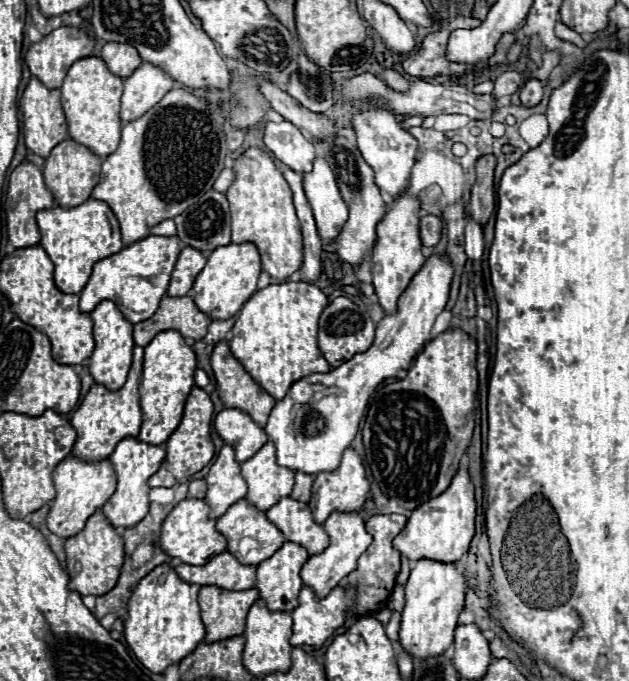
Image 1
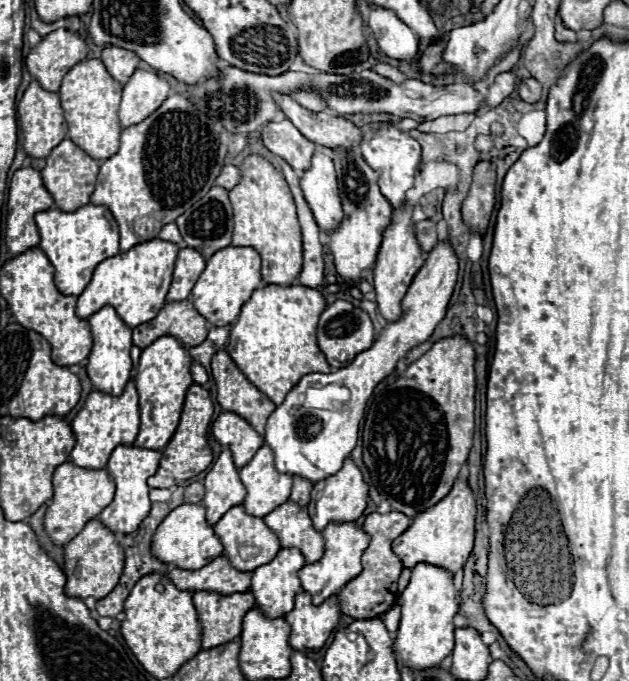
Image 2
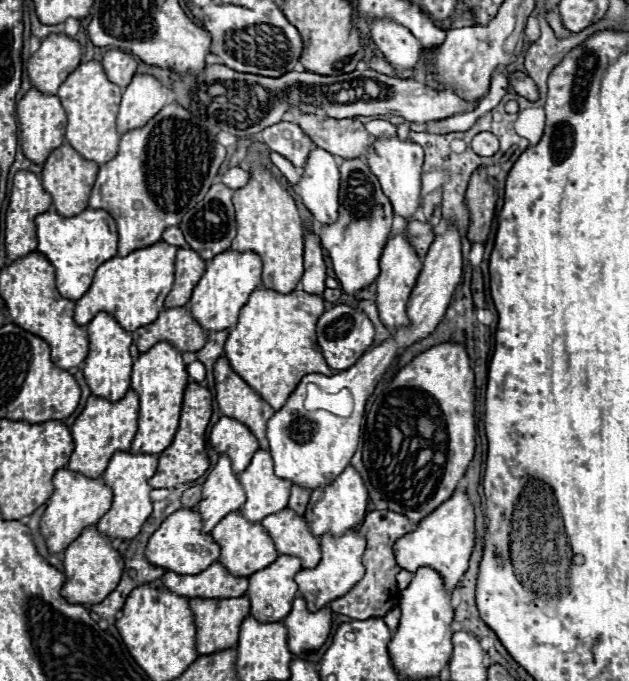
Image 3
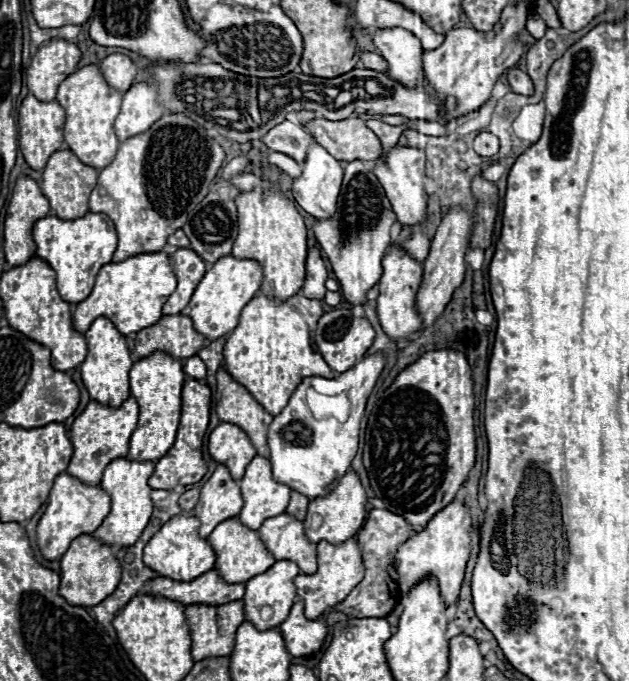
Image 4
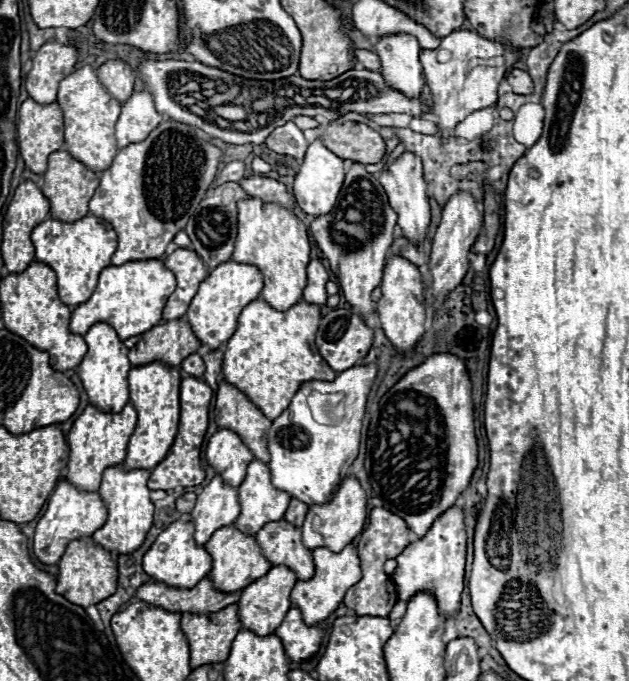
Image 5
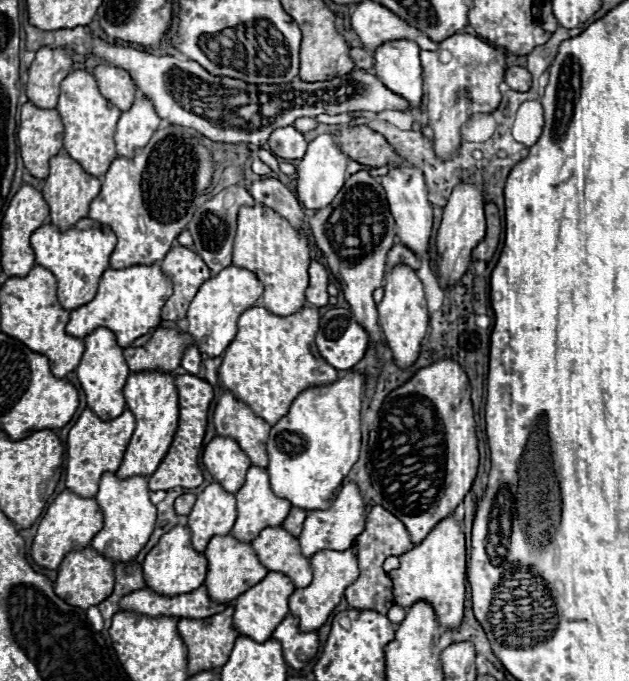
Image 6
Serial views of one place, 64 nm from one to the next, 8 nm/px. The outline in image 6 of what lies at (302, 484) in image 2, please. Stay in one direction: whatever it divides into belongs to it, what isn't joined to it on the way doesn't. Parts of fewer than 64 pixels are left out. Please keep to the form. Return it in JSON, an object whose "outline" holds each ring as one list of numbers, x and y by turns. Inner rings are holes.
{"outline":[[292,506,292,508,290,508,290,514,288,514,286,520,284,520,284,528,286,528,292,536,298,536,300,530,302,530,304,518,306,518,306,510]]}

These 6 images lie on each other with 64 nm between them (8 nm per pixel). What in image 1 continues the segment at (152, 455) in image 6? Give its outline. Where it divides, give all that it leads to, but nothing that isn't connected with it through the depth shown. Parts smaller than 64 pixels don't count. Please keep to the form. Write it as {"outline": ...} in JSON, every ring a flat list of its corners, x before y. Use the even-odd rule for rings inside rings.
{"outline":[[164,330,154,336,154,340,144,348,144,370,140,384,140,404,144,412,144,422,138,440,148,444,164,444,168,436,180,424,184,412,184,398,188,398,194,386,196,352,186,344,186,338,176,330]]}

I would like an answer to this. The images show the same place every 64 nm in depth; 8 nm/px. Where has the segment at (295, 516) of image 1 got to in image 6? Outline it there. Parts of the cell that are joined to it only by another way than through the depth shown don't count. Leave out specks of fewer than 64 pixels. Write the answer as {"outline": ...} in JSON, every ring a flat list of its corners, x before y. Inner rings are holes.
{"outline":[[282,526,264,528,260,536,252,540,252,546,268,570,290,576,296,588,304,588,312,582,310,560,300,552,298,538]]}

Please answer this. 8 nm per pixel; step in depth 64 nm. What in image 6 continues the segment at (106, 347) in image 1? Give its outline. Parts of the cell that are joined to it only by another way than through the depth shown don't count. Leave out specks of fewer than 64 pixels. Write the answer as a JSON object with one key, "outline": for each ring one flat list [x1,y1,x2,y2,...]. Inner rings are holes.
{"outline":[[96,328,94,332,90,332,84,338,84,344,86,344,86,352,76,368,76,374,78,374,78,380,82,384,82,390,86,392,88,408,92,408,102,420,116,418,126,408,124,384,126,384,126,378,130,374,128,364,124,360,124,348,118,346,114,332,108,328]]}

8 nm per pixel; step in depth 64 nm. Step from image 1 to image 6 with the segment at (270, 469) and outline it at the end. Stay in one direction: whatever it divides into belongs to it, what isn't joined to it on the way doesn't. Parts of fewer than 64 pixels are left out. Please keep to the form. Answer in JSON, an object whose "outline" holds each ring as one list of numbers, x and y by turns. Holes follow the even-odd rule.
{"outline":[[250,466,244,486,236,492,238,518,232,534,238,540,252,542,260,530,268,526,280,526,288,516,292,504,286,498,278,498,268,482,268,470]]}

